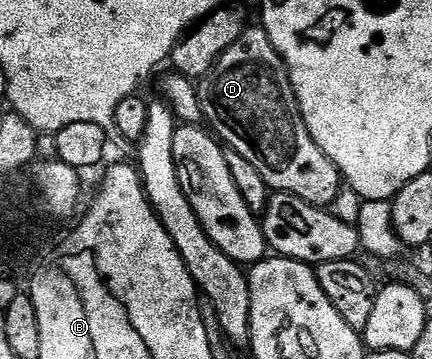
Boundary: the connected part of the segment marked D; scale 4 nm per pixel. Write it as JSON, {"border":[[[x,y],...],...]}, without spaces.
{"border":[[[252,24],[244,29],[242,36],[238,36],[238,40],[234,40],[234,44],[230,44],[228,51],[214,64],[212,71],[199,79],[198,89],[200,113],[211,133],[227,149],[238,152],[238,156],[246,156],[251,166],[258,168],[268,187],[276,192],[298,196],[311,206],[331,207],[331,202],[340,194],[340,186],[342,190],[340,169],[328,159],[322,148],[318,148],[318,144],[314,144],[300,115],[300,105],[290,84],[288,70],[263,25]]]}

